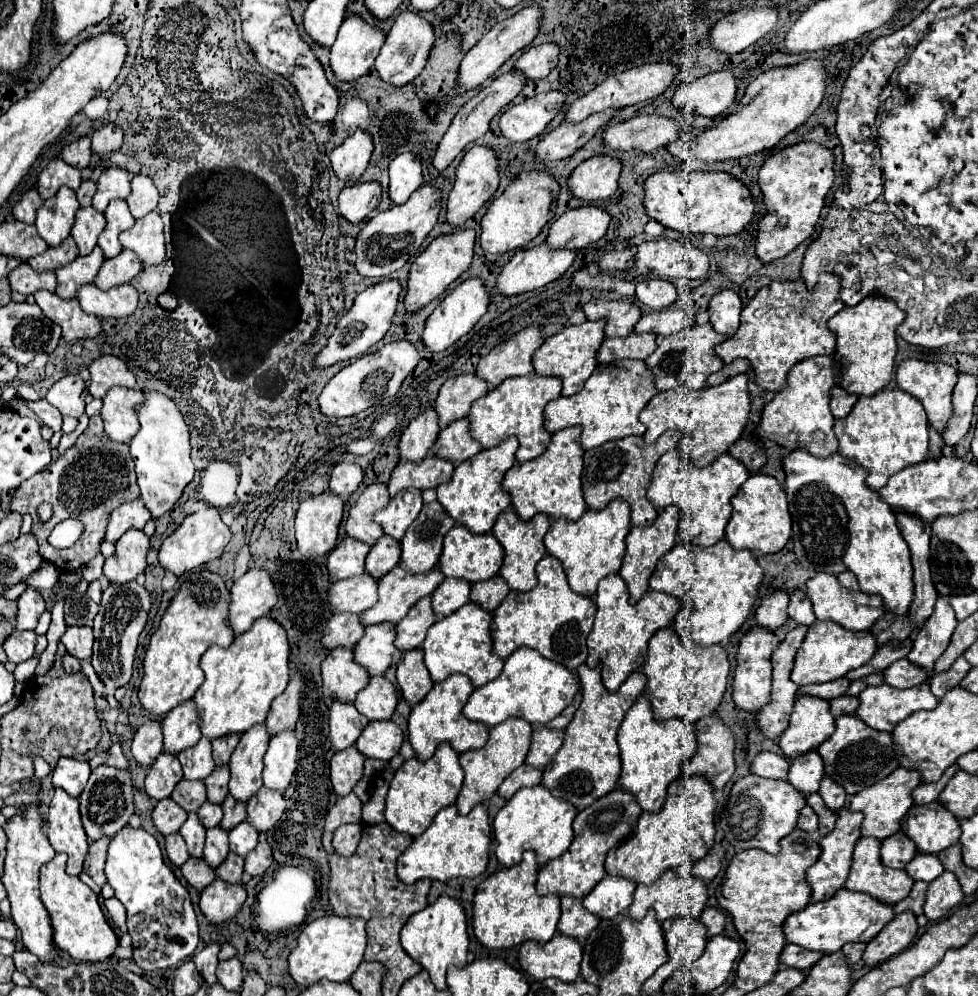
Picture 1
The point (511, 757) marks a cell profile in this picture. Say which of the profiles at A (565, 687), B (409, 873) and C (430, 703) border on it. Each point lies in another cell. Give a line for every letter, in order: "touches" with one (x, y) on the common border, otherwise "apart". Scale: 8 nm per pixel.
A: touches (513, 716)
B: touches (469, 811)
C: touches (479, 747)

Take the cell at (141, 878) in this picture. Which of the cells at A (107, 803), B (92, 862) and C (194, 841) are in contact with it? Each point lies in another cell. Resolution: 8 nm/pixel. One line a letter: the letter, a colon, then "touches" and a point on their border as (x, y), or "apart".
A: touches (119, 829)
B: touches (106, 860)
C: apart

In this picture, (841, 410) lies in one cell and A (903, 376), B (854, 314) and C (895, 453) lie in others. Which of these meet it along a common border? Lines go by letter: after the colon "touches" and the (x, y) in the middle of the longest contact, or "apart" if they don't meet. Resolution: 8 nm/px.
A: apart
B: touches (848, 391)
C: touches (850, 410)

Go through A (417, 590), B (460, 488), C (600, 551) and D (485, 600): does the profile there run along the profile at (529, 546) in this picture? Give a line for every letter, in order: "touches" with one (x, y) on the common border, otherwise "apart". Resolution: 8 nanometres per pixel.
A: apart
B: touches (498, 516)
C: touches (544, 536)
D: touches (504, 580)

